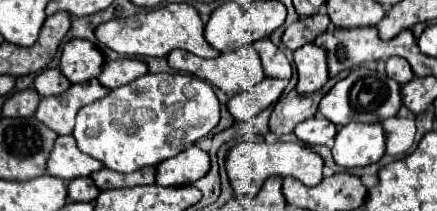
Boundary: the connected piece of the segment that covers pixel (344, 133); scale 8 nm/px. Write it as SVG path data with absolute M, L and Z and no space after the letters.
M358 124L342 126L336 134L336 144L332 148L334 162L342 168L368 166L378 162L386 152L386 136L382 126L376 124Z

